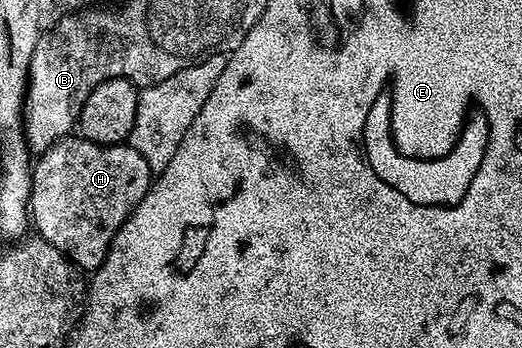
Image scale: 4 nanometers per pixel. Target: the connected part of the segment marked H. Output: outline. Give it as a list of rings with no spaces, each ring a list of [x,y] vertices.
[[[67,135],[55,140],[33,162],[28,202],[33,228],[37,236],[52,243],[52,247],[56,247],[65,257],[70,258],[79,270],[96,270],[106,258],[118,229],[126,222],[128,214],[134,210],[134,206],[150,189],[151,184],[151,167],[144,155],[140,155],[140,151],[136,151],[133,145],[101,145],[99,141],[90,141],[81,135]]]

